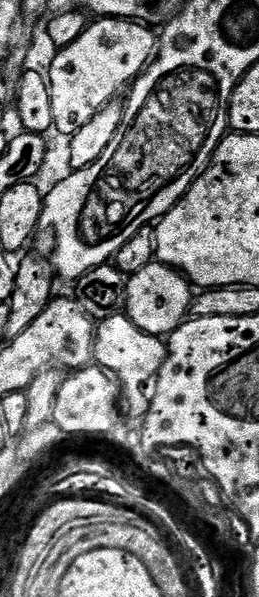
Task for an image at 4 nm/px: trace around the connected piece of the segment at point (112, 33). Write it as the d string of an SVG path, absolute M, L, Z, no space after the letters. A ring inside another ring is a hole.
M109 16L99 17L91 21L80 37L72 40L72 44L61 47L58 54L50 62L48 77L50 91L52 92L52 120L54 130L69 136L80 132L96 112L100 112L119 97L118 93L125 91L133 83L134 79L150 65L156 53L156 34L149 25L140 22L131 22Z

